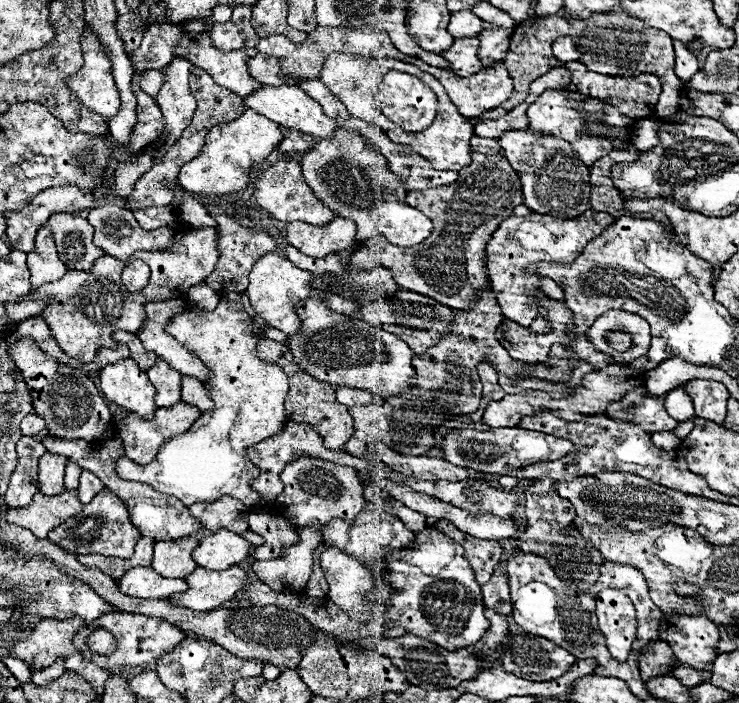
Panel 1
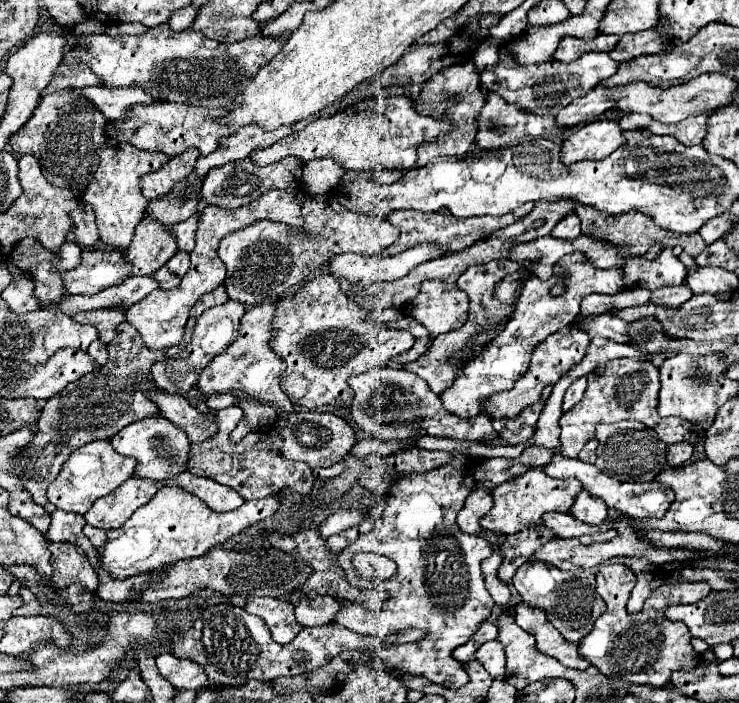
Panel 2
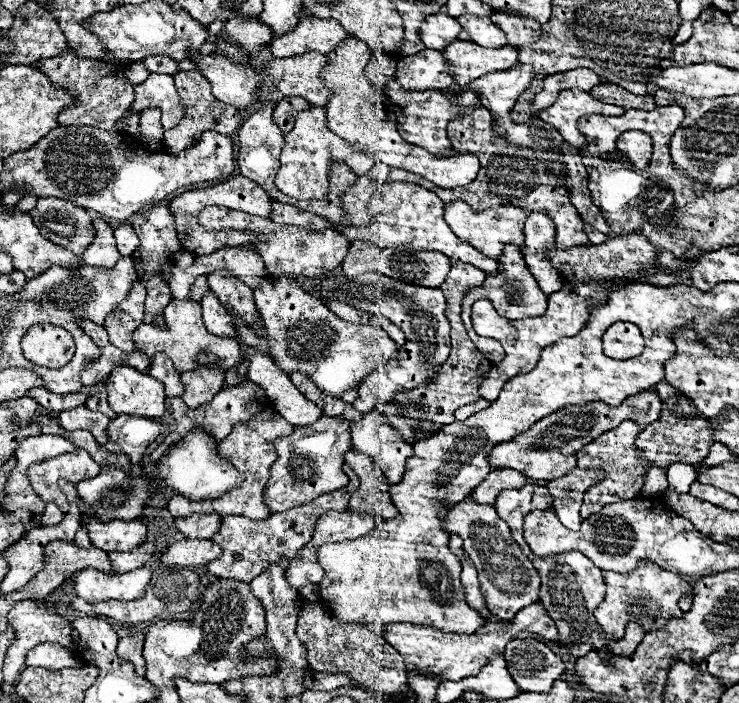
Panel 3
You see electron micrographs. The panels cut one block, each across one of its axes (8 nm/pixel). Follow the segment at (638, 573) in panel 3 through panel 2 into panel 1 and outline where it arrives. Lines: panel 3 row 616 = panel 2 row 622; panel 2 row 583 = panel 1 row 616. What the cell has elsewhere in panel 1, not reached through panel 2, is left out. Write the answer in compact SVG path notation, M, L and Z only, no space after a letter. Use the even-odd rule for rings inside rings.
M602 590L596 598L596 616L610 654L626 662L636 640L636 612L630 598L618 590ZM674 616L662 620L662 640L672 646L678 662L708 674L716 658L720 630L706 616Z

